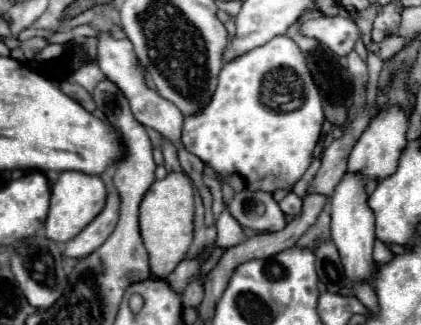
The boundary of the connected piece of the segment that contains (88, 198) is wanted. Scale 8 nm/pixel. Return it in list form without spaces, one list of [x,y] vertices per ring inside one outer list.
[[[62,172],[52,186],[50,212],[44,226],[44,234],[54,242],[72,240],[76,234],[80,234],[80,230],[84,230],[84,226],[92,222],[92,218],[96,218],[96,214],[100,214],[106,204],[106,196],[108,192],[100,176],[88,176],[82,172]]]

